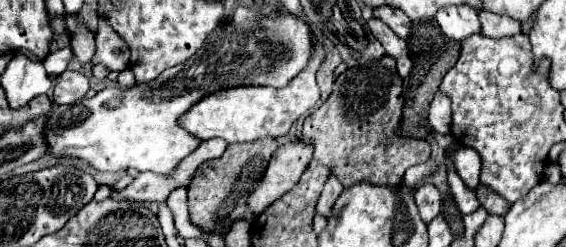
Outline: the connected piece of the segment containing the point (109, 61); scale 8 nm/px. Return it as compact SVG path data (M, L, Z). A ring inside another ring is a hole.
M101 17L99 19L99 29L97 29L97 55L93 57L93 63L103 63L111 71L123 71L129 67L129 47L123 41L117 31Z

